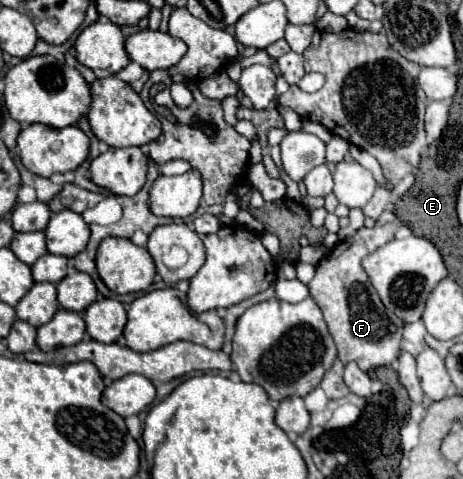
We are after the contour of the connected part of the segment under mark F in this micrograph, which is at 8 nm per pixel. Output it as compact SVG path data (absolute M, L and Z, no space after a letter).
M391 223L373 229L361 227L353 237L339 241L333 251L319 261L315 277L307 285L311 297L321 307L323 319L337 345L337 355L341 363L355 361L363 371L391 365L401 351L399 345L403 339L405 323L401 323L401 319L397 319L397 315L393 315L393 311L389 311L381 303L365 269L361 267L361 259L391 241L393 233L395 227Z

